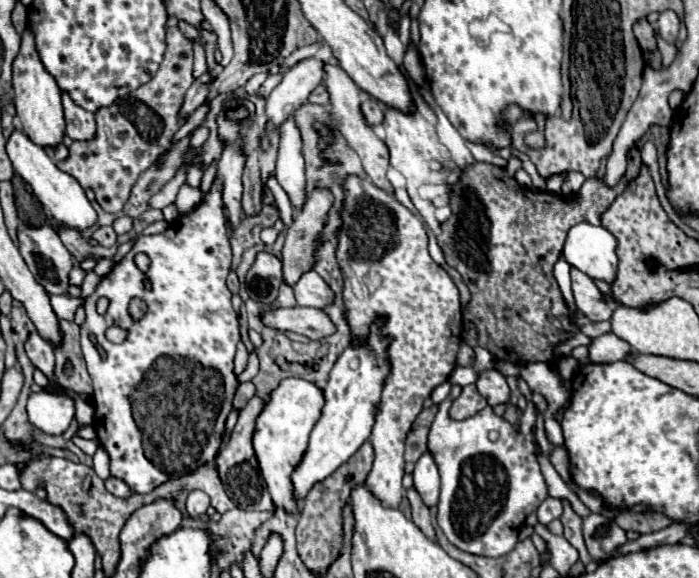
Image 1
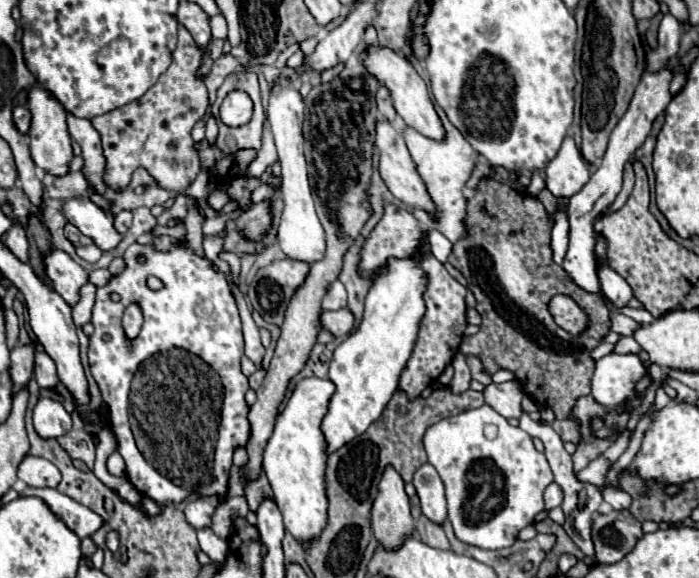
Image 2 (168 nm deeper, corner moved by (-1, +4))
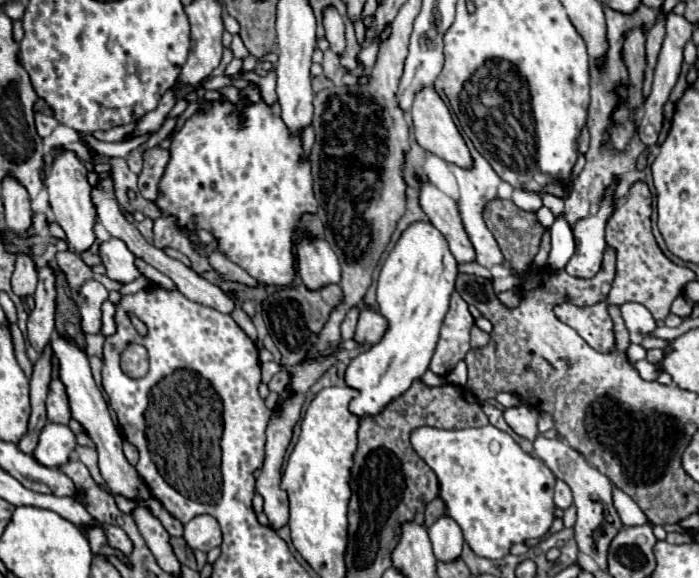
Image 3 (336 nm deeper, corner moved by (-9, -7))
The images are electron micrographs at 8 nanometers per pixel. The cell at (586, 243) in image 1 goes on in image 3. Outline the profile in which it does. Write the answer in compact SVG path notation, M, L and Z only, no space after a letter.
M627 302L627 304L621 306L621 312L623 312L623 320L625 320L625 326L627 326L629 332L647 336L657 326L655 320L653 320L653 316L651 316L651 312L643 304Z

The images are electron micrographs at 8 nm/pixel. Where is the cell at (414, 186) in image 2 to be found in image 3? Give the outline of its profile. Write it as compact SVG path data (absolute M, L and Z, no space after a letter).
M425 182L421 184L419 204L423 212L429 216L429 222L447 238L451 254L459 264L467 264L475 260L475 250L471 248L471 240L463 228L463 220L459 216L457 202L445 196L437 186Z

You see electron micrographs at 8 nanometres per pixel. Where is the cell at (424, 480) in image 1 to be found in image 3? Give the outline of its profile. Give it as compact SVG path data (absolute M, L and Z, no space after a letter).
M449 514L441 516L427 532L429 532L431 544L433 544L433 554L439 562L457 560L461 556L463 534L461 534L461 528L457 526L457 522Z

